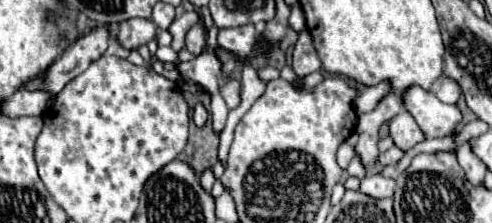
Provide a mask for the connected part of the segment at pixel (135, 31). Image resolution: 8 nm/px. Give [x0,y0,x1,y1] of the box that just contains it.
[119,19,157,49]

